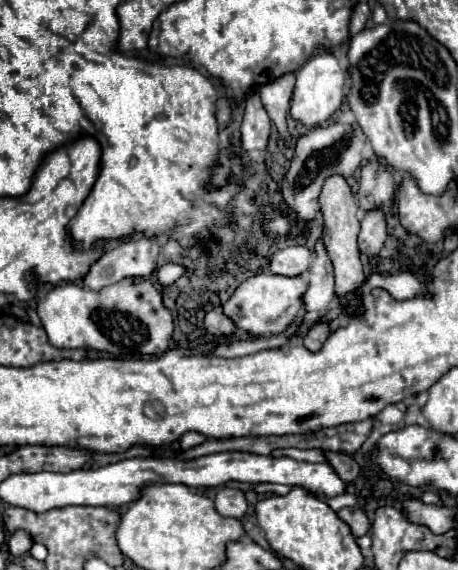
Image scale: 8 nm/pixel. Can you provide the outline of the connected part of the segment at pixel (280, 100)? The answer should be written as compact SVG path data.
M284 74L278 80L260 88L262 104L268 112L268 116L272 118L272 122L276 124L280 140L286 148L292 146L292 134L288 132L288 124L286 124L286 114L290 108L292 90L294 90L294 74Z

